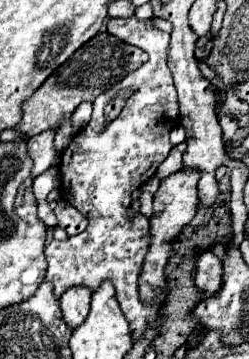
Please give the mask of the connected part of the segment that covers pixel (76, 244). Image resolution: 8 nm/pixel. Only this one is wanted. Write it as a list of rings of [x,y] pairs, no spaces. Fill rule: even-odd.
[[[136,17],[110,19],[108,31],[118,39],[144,49],[150,59],[136,71],[128,73],[118,87],[112,87],[94,99],[90,123],[78,131],[72,143],[62,151],[62,199],[88,219],[88,227],[66,241],[52,241],[46,247],[44,253],[48,269],[44,279],[52,283],[56,297],[76,285],[96,291],[102,281],[112,281],[120,309],[130,325],[132,343],[136,343],[142,339],[148,319],[156,313],[158,305],[154,301],[142,301],[138,293],[140,267],[150,247],[150,223],[140,213],[130,217],[130,195],[146,183],[156,173],[158,165],[168,157],[172,149],[168,133],[174,125],[178,125],[178,103],[172,75],[166,67],[170,35],[154,29],[150,21],[138,21]],[[120,89],[134,89],[134,93],[126,101],[120,115],[106,123],[104,107]]]

